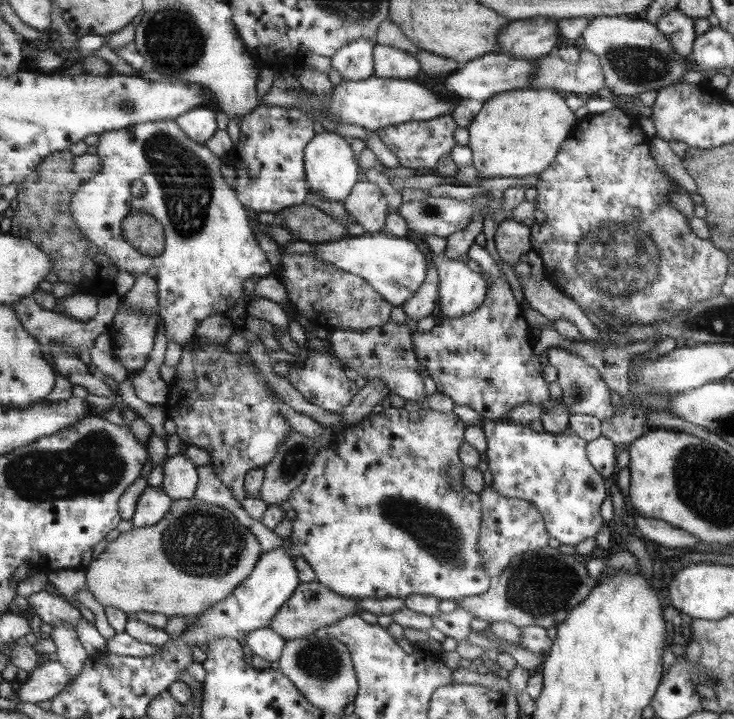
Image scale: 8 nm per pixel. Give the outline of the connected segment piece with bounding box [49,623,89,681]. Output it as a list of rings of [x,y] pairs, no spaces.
[[[68,623],[52,624],[49,636],[56,646],[57,661],[70,670],[70,681],[72,681],[72,678],[78,676],[80,668],[84,666],[84,660],[89,655],[82,642],[78,640],[75,626],[70,626]]]

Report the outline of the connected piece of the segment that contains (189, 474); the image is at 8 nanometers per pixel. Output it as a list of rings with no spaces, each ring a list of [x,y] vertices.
[[[178,454],[169,457],[164,464],[163,492],[173,500],[191,500],[200,482],[196,464]]]

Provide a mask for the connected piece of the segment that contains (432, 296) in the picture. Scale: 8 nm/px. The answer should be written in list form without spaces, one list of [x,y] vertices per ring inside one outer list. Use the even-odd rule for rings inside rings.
[[[436,266],[427,269],[426,278],[420,288],[404,304],[404,312],[414,321],[426,318],[438,306],[438,274]]]

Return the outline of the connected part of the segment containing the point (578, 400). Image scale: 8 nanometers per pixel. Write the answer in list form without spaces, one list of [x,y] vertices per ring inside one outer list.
[[[550,347],[547,349],[548,364],[557,370],[557,382],[562,388],[562,404],[568,408],[570,414],[594,415],[600,420],[604,420],[614,415],[616,408],[612,405],[610,391],[604,379],[600,376],[596,367],[583,359],[579,354],[570,353],[568,349],[560,347]]]

